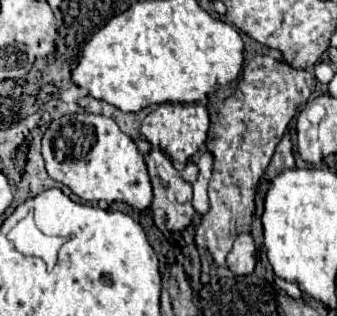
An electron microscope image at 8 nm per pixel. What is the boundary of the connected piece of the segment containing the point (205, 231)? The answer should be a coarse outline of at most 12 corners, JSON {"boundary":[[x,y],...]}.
{"boundary":[[256,55],[224,101],[196,231],[216,265],[252,231],[256,187],[312,73]]}

